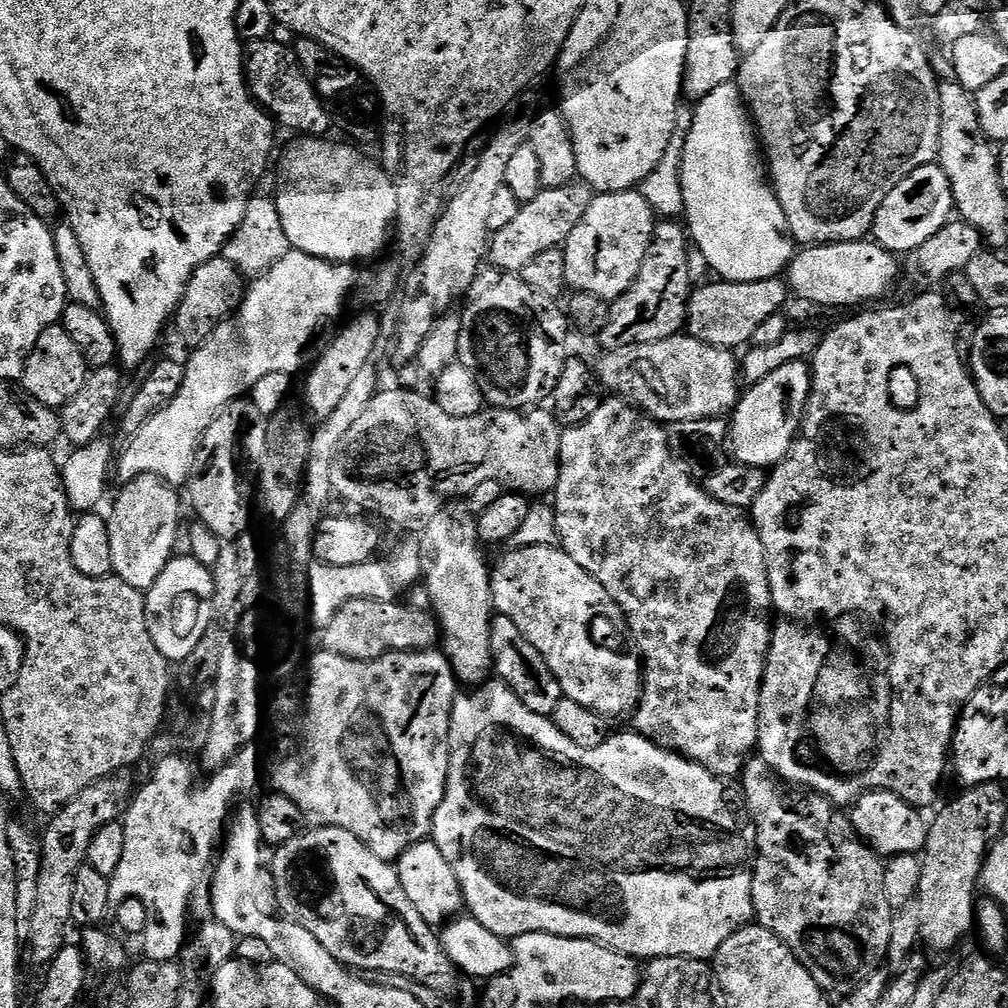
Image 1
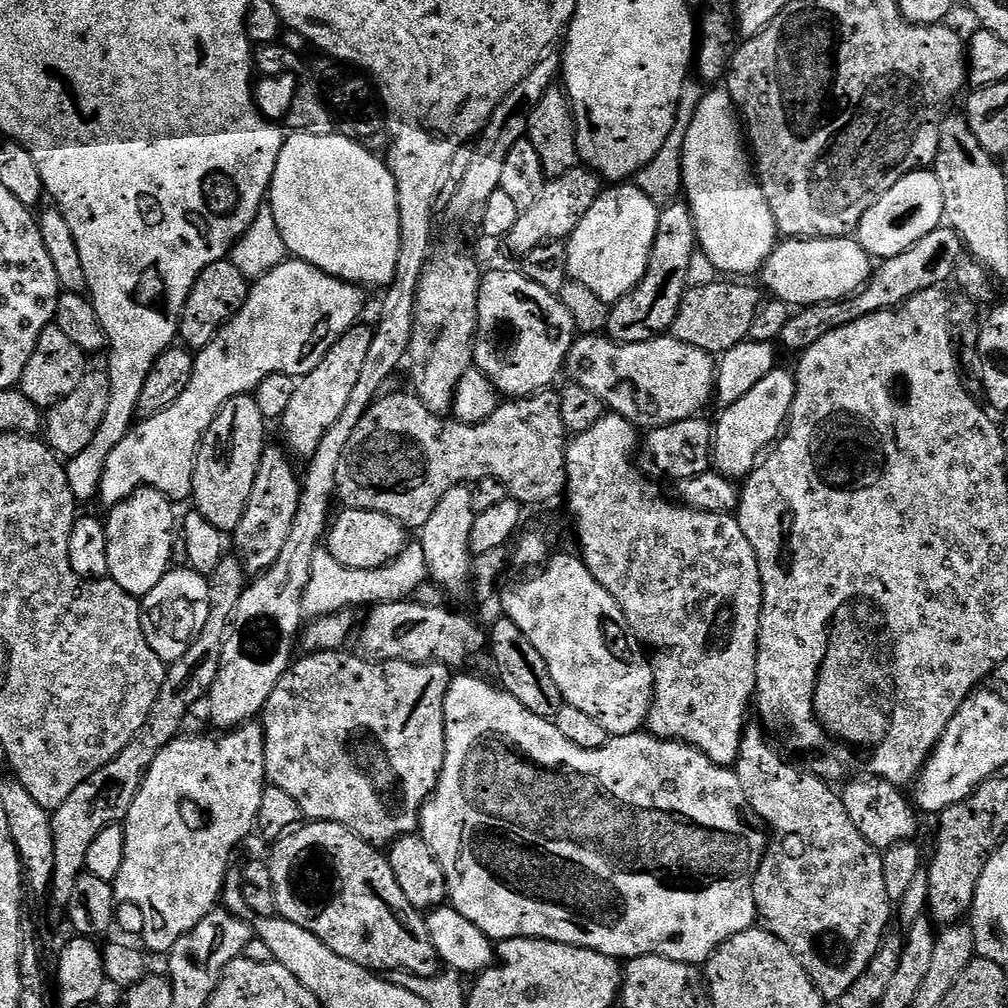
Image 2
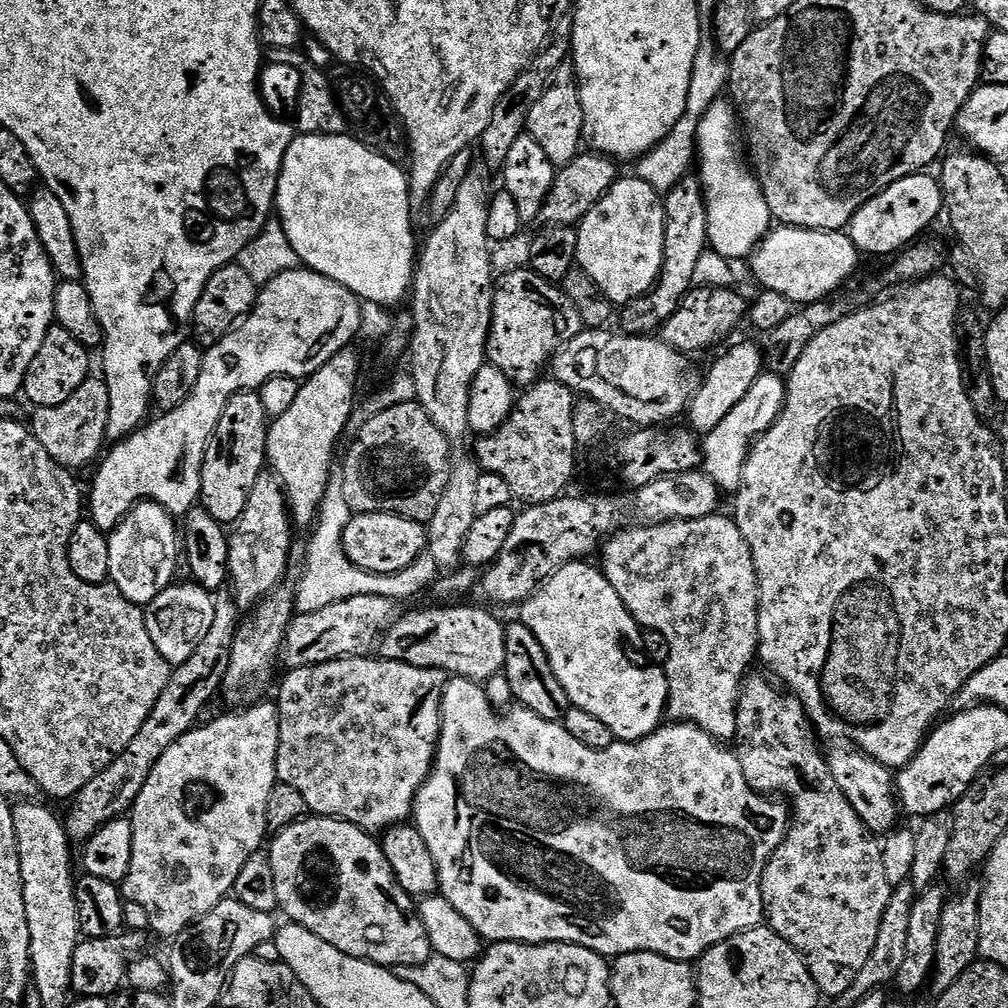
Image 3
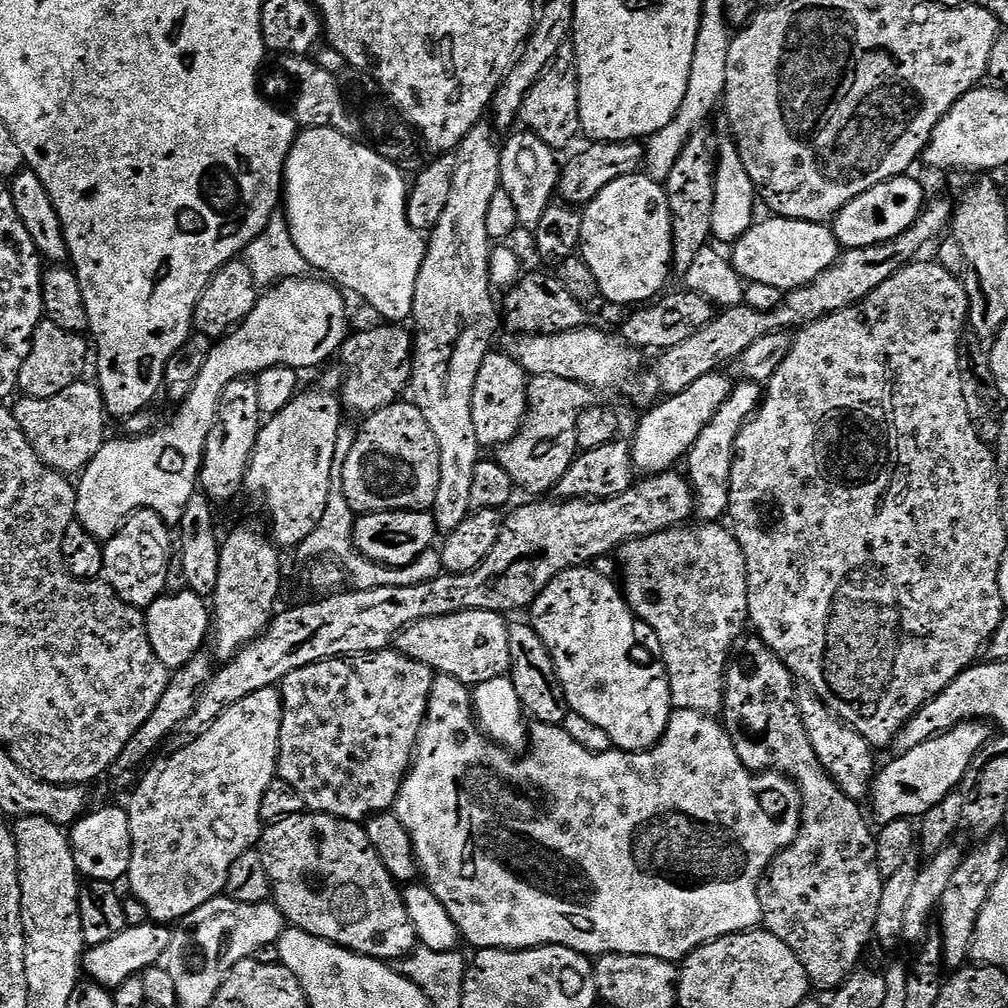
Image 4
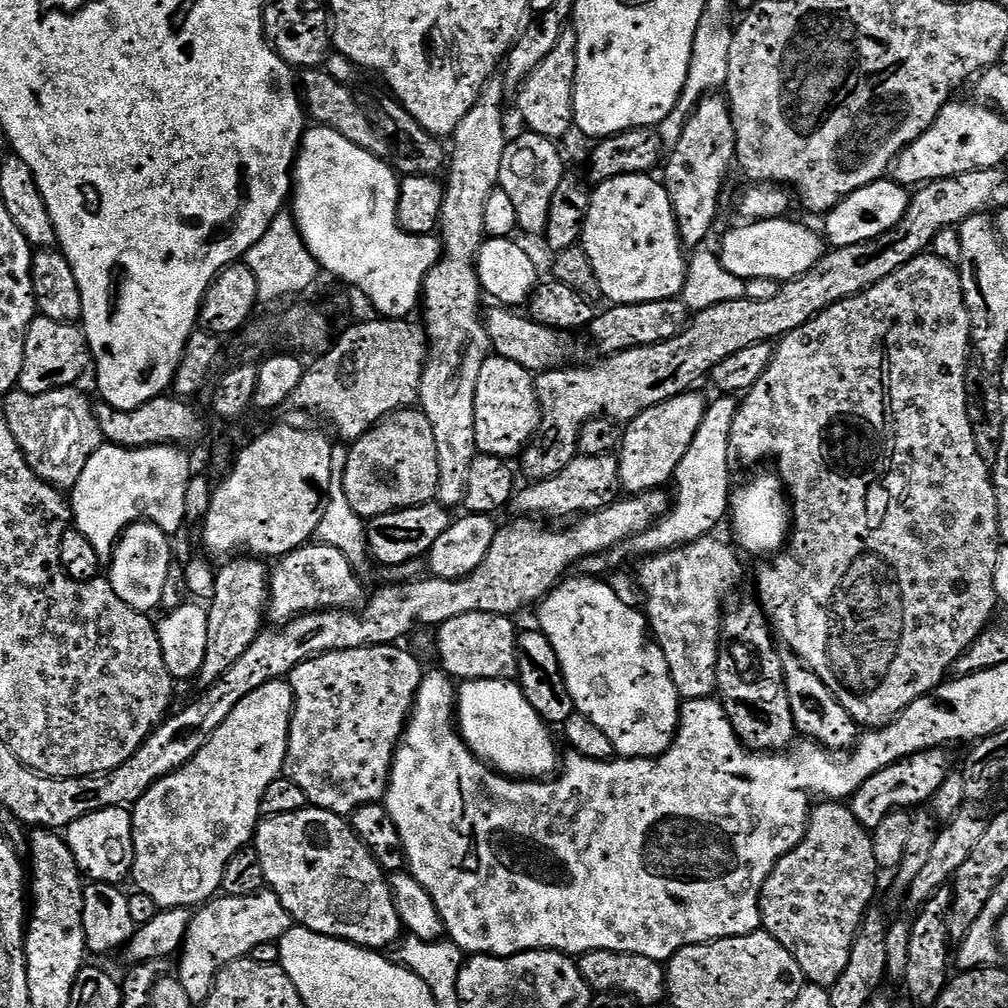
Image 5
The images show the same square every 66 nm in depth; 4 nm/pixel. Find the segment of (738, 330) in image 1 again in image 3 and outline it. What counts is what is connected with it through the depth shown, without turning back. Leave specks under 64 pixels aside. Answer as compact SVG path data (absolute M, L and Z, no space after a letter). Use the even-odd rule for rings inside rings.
M697 288L684 295L680 305L658 330L658 338L676 352L704 352L720 344L736 327L745 323L749 301L732 288Z

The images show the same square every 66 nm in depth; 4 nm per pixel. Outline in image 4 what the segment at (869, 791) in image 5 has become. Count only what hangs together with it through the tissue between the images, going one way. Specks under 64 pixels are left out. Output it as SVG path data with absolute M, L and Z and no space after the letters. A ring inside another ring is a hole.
M967 720L965 724L954 726L941 736L922 742L922 746L914 746L914 750L893 755L893 760L875 773L870 785L872 812L877 820L875 823L883 826L895 820L926 815L931 807L937 806L951 792L959 789L970 762L984 751L984 745L993 736L993 729L987 723Z

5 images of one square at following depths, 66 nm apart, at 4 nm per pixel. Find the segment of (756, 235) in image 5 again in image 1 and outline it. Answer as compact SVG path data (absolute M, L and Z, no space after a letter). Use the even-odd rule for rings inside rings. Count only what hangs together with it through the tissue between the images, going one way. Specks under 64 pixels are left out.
M867 239L808 246L793 256L786 269L786 284L795 295L797 292L812 304L821 304L824 308L852 308L887 294L900 270L896 260L899 259L893 253Z

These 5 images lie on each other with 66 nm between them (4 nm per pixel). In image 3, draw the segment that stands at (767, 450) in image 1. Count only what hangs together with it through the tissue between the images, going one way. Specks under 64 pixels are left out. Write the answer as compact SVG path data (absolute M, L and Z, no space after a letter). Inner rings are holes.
M761 374L754 386L750 386L750 394L746 394L746 398L742 398L742 402L738 402L738 406L734 406L734 410L730 410L730 414L726 414L726 418L722 418L722 422L718 422L718 426L703 437L702 470L725 493L735 493L740 487L748 453L756 439L770 430L770 426L779 418L784 408L785 391L786 384L781 377Z

